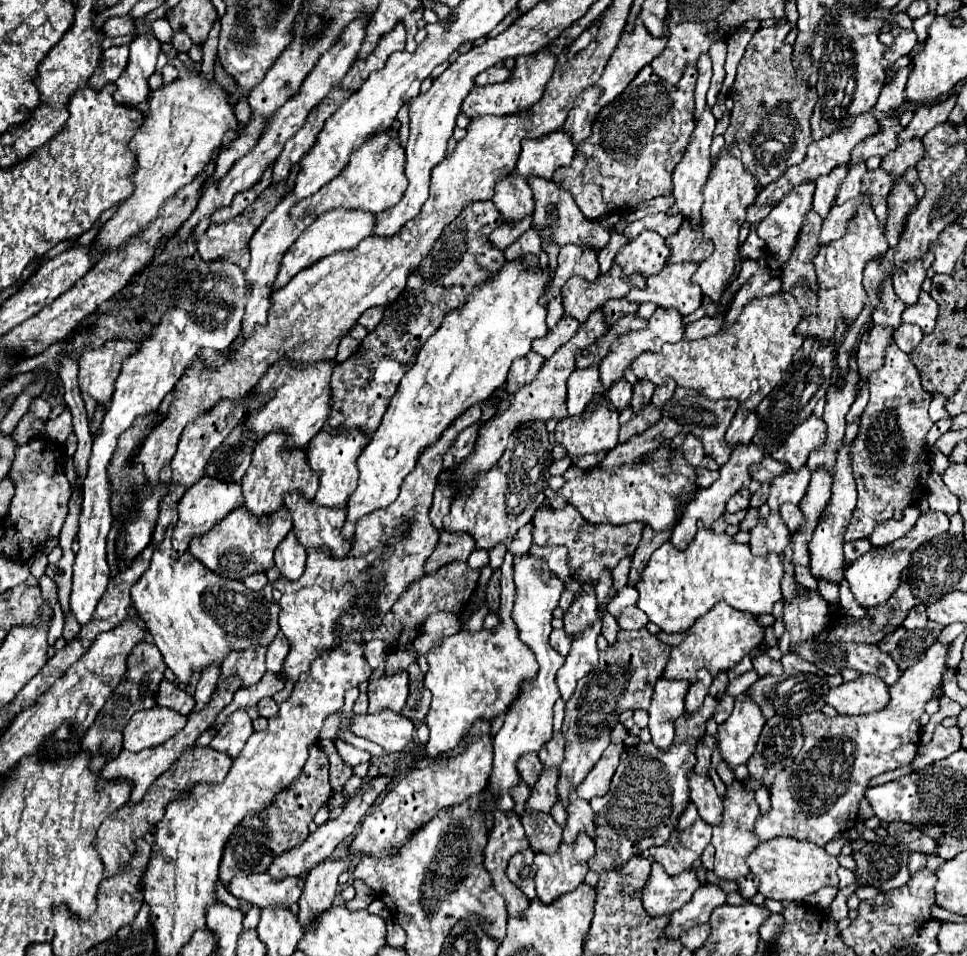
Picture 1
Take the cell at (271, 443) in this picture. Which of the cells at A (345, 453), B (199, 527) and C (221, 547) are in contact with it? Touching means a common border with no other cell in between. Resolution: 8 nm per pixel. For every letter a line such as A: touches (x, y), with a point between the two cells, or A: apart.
A: touches (315, 474)
B: touches (242, 494)
C: touches (261, 516)

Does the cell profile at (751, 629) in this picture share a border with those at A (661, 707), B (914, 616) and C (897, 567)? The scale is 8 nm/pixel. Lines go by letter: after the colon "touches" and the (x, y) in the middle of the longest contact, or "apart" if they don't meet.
A: touches (676, 679)
B: apart
C: apart

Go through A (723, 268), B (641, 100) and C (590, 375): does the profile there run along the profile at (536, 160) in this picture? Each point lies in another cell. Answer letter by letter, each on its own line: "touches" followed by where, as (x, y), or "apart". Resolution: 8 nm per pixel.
A: apart
B: touches (564, 165)
C: apart

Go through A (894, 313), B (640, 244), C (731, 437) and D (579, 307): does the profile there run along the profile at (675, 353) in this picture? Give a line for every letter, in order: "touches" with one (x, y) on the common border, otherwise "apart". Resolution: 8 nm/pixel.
A: apart
B: apart
C: touches (747, 409)
D: apart

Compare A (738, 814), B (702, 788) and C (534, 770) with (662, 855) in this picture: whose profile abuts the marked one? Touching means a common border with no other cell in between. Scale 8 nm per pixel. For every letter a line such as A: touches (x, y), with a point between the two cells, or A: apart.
A: touches (711, 834)
B: touches (705, 821)
C: apart

